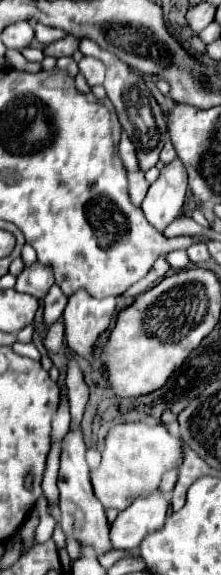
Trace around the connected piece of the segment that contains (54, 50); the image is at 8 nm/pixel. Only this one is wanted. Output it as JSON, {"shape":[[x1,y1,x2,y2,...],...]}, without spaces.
{"shape":[[64,36,64,38,60,38,60,40,52,42,52,44,46,44,44,56,56,56,56,58,72,56,76,50,78,50,78,38]]}

